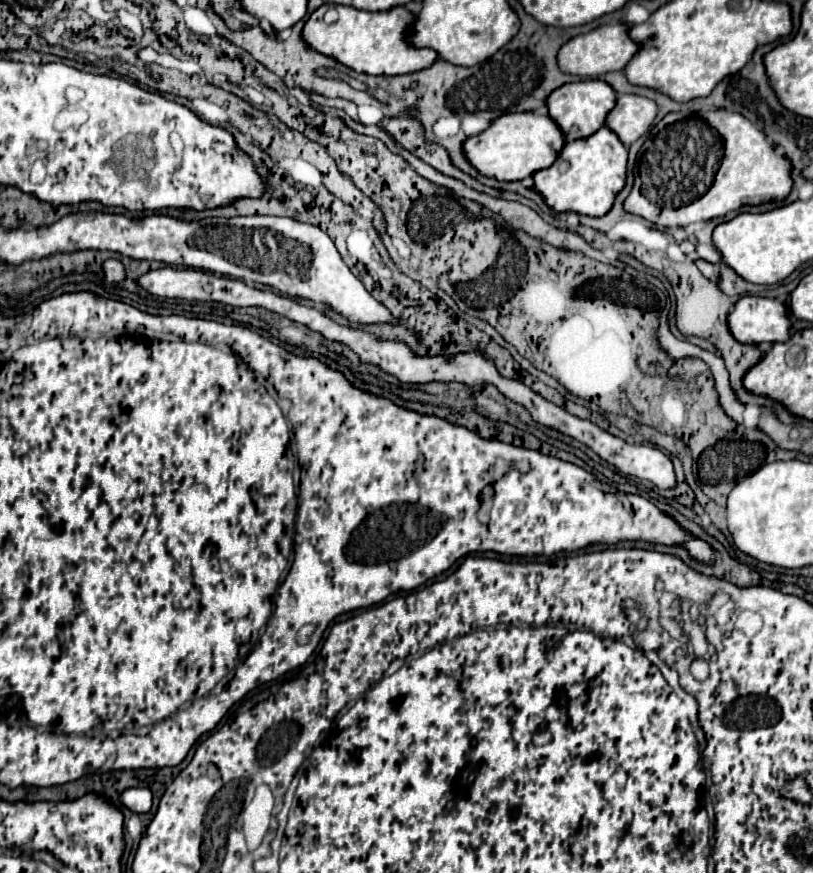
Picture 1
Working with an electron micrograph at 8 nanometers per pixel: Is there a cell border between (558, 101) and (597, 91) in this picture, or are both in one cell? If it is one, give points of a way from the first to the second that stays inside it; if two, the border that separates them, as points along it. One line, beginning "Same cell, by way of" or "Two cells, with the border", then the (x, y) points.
Same cell, by way of (575, 90)

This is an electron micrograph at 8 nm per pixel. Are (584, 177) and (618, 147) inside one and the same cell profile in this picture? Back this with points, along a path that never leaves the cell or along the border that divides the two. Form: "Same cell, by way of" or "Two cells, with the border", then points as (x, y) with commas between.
Same cell, by way of (599, 165), (612, 155)

